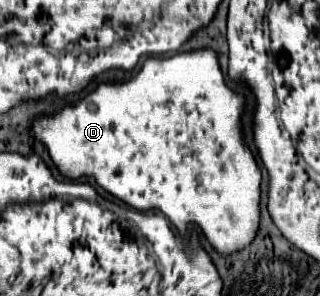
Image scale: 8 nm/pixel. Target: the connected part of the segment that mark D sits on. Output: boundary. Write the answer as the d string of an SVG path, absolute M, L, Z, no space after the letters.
M202 49L202 51L192 51L192 53L178 53L178 55L172 55L168 59L146 59L142 69L134 77L130 77L128 81L114 83L114 85L100 83L90 95L86 95L74 107L66 107L52 117L42 117L42 121L34 121L30 127L30 133L34 133L34 137L38 137L44 145L48 145L52 161L66 177L72 177L72 179L78 179L82 175L96 177L96 183L100 187L104 187L108 193L122 199L130 207L134 207L138 211L160 209L170 219L170 223L180 229L180 233L184 233L188 229L188 225L194 223L204 231L204 235L208 237L208 241L214 245L216 251L220 251L222 255L228 255L228 253L234 253L234 251L246 247L250 243L250 239L254 239L256 229L258 229L258 221L260 221L260 207L258 205L260 205L262 173L252 157L252 151L242 143L242 133L240 133L242 109L244 109L244 97L232 93L232 89L224 83L216 53L212 49Z

